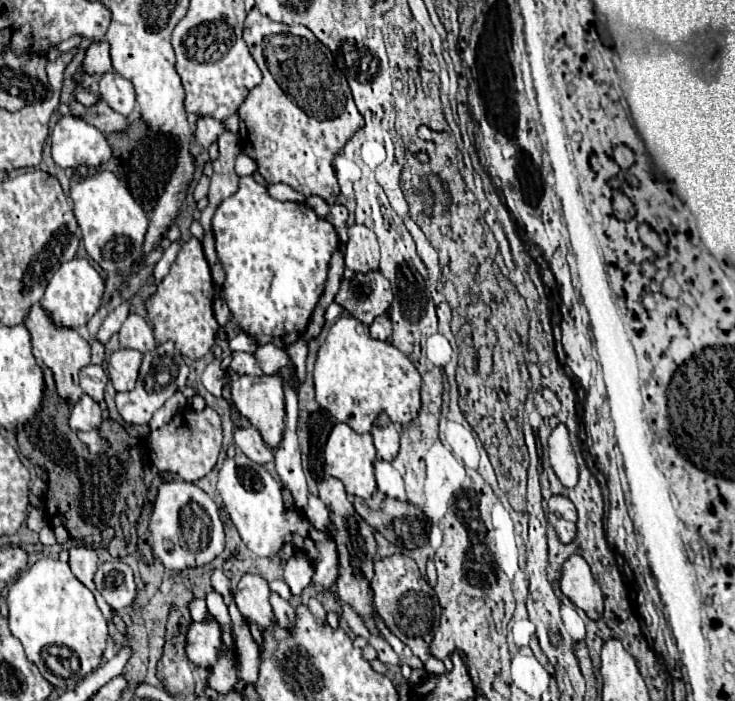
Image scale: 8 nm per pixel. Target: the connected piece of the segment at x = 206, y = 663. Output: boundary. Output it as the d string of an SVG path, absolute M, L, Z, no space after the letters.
M215 618L207 622L191 622L185 636L185 654L197 668L211 668L219 660L219 652L225 648L221 640L221 628Z

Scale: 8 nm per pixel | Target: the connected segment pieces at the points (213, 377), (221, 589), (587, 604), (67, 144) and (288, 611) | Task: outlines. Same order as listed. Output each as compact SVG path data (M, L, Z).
M213 360L213 362L205 368L205 372L203 372L203 376L201 376L201 382L203 382L203 386L205 386L213 396L221 396L221 390L223 390L223 386L225 386L225 372L223 372L223 368L221 368L221 360Z
M215 569L211 576L211 585L215 591L221 595L226 595L231 592L230 580L225 576L221 570Z
M573 554L565 560L561 570L561 592L591 620L603 616L603 594L583 556Z
M63 116L55 124L51 140L53 160L61 168L77 168L81 164L87 168L97 168L111 158L111 148L105 134L73 116Z
M271 594L271 606L273 606L273 612L275 612L275 620L281 628L287 628L291 630L293 624L295 624L295 610L291 608L291 604L283 598L279 598L277 594Z

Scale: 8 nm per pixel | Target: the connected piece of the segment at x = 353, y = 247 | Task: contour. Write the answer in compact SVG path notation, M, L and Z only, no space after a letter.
M351 226L349 228L349 242L345 250L345 266L353 272L379 271L380 247L377 236L367 226Z

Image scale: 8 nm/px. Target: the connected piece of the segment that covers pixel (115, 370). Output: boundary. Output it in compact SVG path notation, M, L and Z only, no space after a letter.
M121 348L111 354L109 378L113 380L113 386L117 392L127 392L135 388L141 360L143 360L143 354L137 350Z

